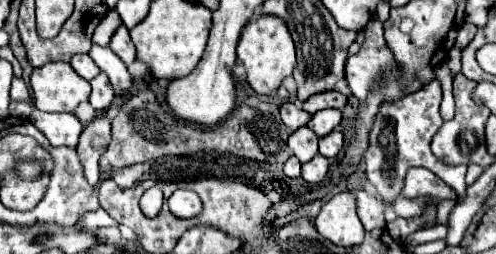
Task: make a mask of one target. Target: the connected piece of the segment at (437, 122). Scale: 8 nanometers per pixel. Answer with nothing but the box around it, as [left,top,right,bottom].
[365,80,467,206]

